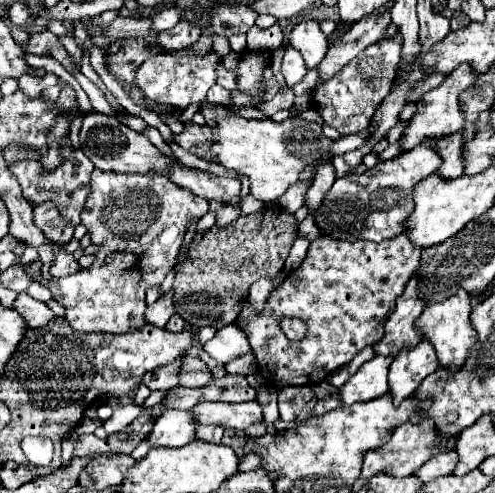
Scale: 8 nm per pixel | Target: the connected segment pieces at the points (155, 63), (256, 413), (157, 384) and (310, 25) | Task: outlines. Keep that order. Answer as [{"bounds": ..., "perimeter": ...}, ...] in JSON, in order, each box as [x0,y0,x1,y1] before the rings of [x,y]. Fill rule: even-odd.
[{"bounds":[136,51,220,109],"perimeter":[[[212,51],[204,57],[198,55],[178,55],[178,53],[168,53],[168,55],[152,55],[146,59],[138,71],[136,71],[136,83],[140,89],[146,93],[146,97],[154,99],[156,103],[170,105],[174,109],[186,109],[190,103],[204,101],[208,89],[216,83],[216,65],[220,63],[218,55]]]},{"bounds":[192,401,262,429],"perimeter":[[[204,401],[192,409],[194,417],[198,417],[200,425],[222,425],[234,429],[246,429],[254,423],[262,421],[262,407],[258,401],[244,403],[224,403],[224,401]]]},{"bounds":[142,359,181,391],"perimeter":[[[177,359],[170,365],[160,365],[158,369],[152,369],[150,373],[146,373],[142,383],[150,391],[168,391],[180,383],[180,365],[181,359]]]},{"bounds":[290,21,328,69],"perimeter":[[[304,21],[296,25],[290,33],[290,45],[298,49],[306,61],[308,69],[314,69],[320,65],[322,57],[326,55],[328,49],[328,39],[320,31],[318,21]]]}]

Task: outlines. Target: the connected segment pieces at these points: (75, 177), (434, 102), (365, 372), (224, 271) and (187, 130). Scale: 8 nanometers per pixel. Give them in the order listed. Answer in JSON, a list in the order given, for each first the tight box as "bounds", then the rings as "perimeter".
[{"bounds":[8,151,94,225],"perimeter":[[[76,151],[74,157],[68,157],[66,161],[62,161],[62,165],[50,173],[42,173],[42,167],[38,161],[18,161],[8,167],[10,167],[12,175],[18,179],[26,199],[34,201],[36,205],[40,205],[44,201],[52,201],[52,203],[56,203],[56,207],[60,209],[62,215],[70,217],[72,225],[80,223],[80,213],[82,213],[82,207],[90,193],[90,173],[94,169],[94,165],[90,165],[88,157],[84,157],[82,151]]]},{"bounds":[400,63,476,151],"perimeter":[[[464,63],[460,65],[458,69],[454,69],[444,81],[442,85],[438,85],[436,89],[428,91],[420,101],[418,101],[418,109],[414,111],[412,119],[408,121],[406,129],[402,131],[402,137],[400,137],[400,149],[402,151],[410,151],[422,143],[428,143],[428,145],[434,145],[440,137],[444,135],[450,135],[450,133],[456,133],[464,127],[464,115],[460,113],[460,101],[458,101],[458,95],[462,91],[466,91],[470,85],[474,85],[476,81],[476,75],[472,75],[470,67]]]},{"bounds":[338,357,390,405],"perimeter":[[[374,357],[366,361],[342,387],[338,387],[342,405],[366,403],[382,397],[388,391],[388,367],[390,357]]]},{"bounds":[172,203,298,327],"perimeter":[[[278,203],[274,209],[240,215],[230,225],[212,225],[198,245],[186,245],[176,259],[176,277],[172,283],[174,313],[196,327],[232,325],[238,319],[238,305],[246,301],[250,285],[260,277],[274,279],[296,241],[298,221]]]},{"bounds":[174,121,210,151],"perimeter":[[[184,121],[184,131],[174,135],[174,141],[184,147],[186,151],[192,147],[192,145],[202,145],[204,151],[208,151],[208,145],[210,145],[210,133],[206,131],[206,125],[196,125],[194,121]]]}]

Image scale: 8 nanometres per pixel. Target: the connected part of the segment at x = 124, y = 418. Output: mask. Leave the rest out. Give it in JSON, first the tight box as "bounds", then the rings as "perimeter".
{"bounds":[102,403,141,435],"perimeter":[[[130,403],[113,412],[113,415],[102,421],[102,427],[108,432],[109,435],[122,431],[134,419],[141,414],[141,407],[136,403]]]}

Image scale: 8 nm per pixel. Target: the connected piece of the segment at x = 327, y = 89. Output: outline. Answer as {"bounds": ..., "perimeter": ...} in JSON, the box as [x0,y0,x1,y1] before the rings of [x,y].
{"bounds":[314,35,402,135],"perimeter":[[[396,35],[394,39],[382,39],[370,47],[366,47],[354,61],[350,61],[340,73],[336,73],[330,81],[320,85],[314,93],[314,109],[320,113],[324,123],[334,127],[340,135],[350,135],[368,127],[374,109],[382,103],[382,97],[390,93],[396,69],[400,63],[402,51],[402,37]]]}

